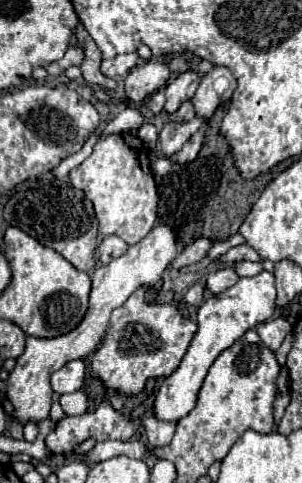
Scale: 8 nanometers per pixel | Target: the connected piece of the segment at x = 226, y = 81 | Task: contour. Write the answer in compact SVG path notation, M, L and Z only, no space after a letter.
M214 66L200 82L192 102L196 108L196 114L202 118L210 118L214 110L226 102L236 90L236 78L234 74L224 66Z

